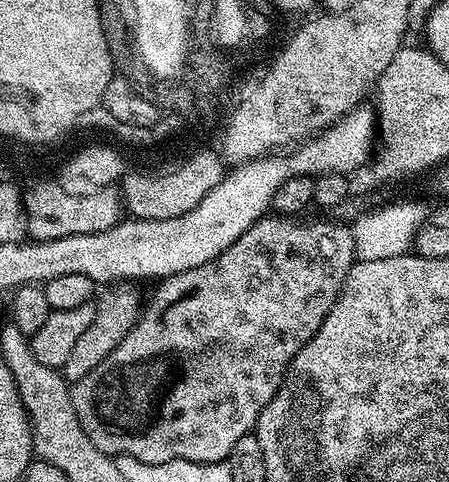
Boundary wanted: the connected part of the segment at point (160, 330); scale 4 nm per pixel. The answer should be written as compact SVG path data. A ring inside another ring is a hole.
M265 216L265 217L262 217L262 218L260 218L260 219L259 219L259 220L257 220L257 222L255 222L255 223L254 223L254 224L253 224L253 225L252 225L252 226L251 226L251 227L250 227L250 229L248 229L248 230L247 230L247 231L246 231L246 232L242 232L242 236L238 236L238 240L234 240L234 244L230 244L230 248L226 248L226 252L222 252L222 253L221 253L221 254L219 254L219 255L218 255L218 256L214 256L214 260L210 260L210 261L209 261L209 262L207 262L207 263L206 263L206 264L198 264L198 268L190 268L190 269L189 269L189 270L187 270L187 271L186 271L186 272L182 272L182 273L181 273L181 274L175 274L175 275L174 275L174 276L170 276L170 277L169 277L169 278L165 278L165 279L163 279L163 281L161 281L161 282L160 282L160 283L159 283L159 285L157 285L157 286L160 286L160 287L158 287L158 288L157 288L157 290L156 290L156 295L154 295L154 296L153 296L153 298L152 298L152 299L150 299L150 300L149 300L149 302L148 302L148 299L147 299L147 301L145 301L145 302L144 302L144 303L143 303L143 306L142 306L142 309L141 309L141 312L140 312L140 318L139 318L139 319L137 319L137 321L136 321L136 323L135 323L135 324L134 324L134 326L133 326L133 328L132 328L132 331L130 331L130 332L129 332L129 333L128 333L128 335L127 335L127 336L126 336L126 340L122 340L122 344L118 344L118 348L114 348L114 352L110 352L110 356L106 356L106 360L102 360L102 364L98 364L98 368L94 368L94 372L90 372L90 373L89 373L89 374L87 374L87 375L86 375L86 376L82 376L82 380L78 380L78 381L77 381L77 382L75 382L75 383L74 383L74 385L73 385L73 386L72 386L72 387L71 387L71 392L72 392L72 403L73 403L73 404L74 404L74 412L78 412L78 420L79 420L79 421L80 421L80 423L81 423L81 424L82 424L82 428L83 428L83 429L84 429L84 431L85 431L85 432L86 432L86 436L90 436L90 440L94 440L94 444L95 444L95 445L96 445L96 447L97 447L97 448L98 448L98 449L99 449L99 450L101 450L101 451L102 451L102 452L103 452L103 453L104 453L104 454L107 454L107 455L109 455L109 456L119 456L119 455L122 455L122 454L125 454L125 455L126 455L126 456L134 456L134 460L142 460L142 461L143 461L143 462L145 462L145 463L146 463L146 464L166 464L166 463L167 463L167 462L169 462L169 461L170 461L170 460L190 460L190 461L191 461L191 462L222 462L222 461L225 461L225 460L226 460L226 459L228 459L228 457L229 457L229 456L230 456L230 452L231 452L231 451L232 451L232 449L233 449L233 448L234 448L234 444L238 444L238 440L242 440L242 436L246 436L246 435L247 435L247 434L250 434L250 433L253 433L253 431L255 431L255 429L256 429L256 421L257 421L257 420L258 420L258 416L262 416L262 412L263 412L263 411L264 411L264 409L265 409L265 408L266 408L266 404L270 404L270 400L271 400L271 399L272 399L272 398L273 398L273 396L274 396L274 395L275 395L275 394L276 394L276 393L277 393L277 392L278 392L278 388L279 388L279 387L280 387L280 385L281 385L281 384L282 384L282 383L283 383L283 382L284 382L284 376L285 376L285 374L287 374L287 373L288 373L288 365L289 365L289 364L291 364L291 362L292 362L292 361L293 361L293 360L294 360L294 356L298 356L298 352L299 352L299 351L300 351L300 350L301 350L301 349L302 349L302 348L303 348L303 346L304 346L304 345L306 345L306 343L308 343L308 342L309 342L309 340L311 340L311 339L312 339L312 337L313 337L313 336L314 336L314 335L316 335L316 333L317 333L317 332L318 332L318 328L322 328L322 320L326 320L326 316L327 316L327 315L328 315L328 313L329 313L329 312L330 312L330 308L334 308L334 304L335 304L335 303L336 303L336 301L337 301L337 300L338 300L338 296L339 296L339 295L340 295L340 290L341 290L341 288L342 288L342 287L343 287L343 286L344 286L344 281L345 281L345 280L346 280L346 276L347 276L347 275L348 275L348 273L349 273L349 272L350 272L350 268L351 268L351 267L352 267L352 263L353 263L353 262L355 262L355 261L357 261L357 256L356 256L356 244L355 244L355 242L354 242L354 236L353 236L353 235L352 235L352 227L351 227L351 225L348 225L348 224L345 224L345 223L344 223L344 222L343 222L343 221L340 221L340 220L331 220L331 221L332 221L332 222L327 222L327 220L326 220L326 219L324 219L324 218L312 218L312 219L310 219L310 220L309 220L309 222L300 222L300 221L304 221L304 220L297 220L297 219L296 219L296 218L295 218L295 217L292 217L292 216Z

